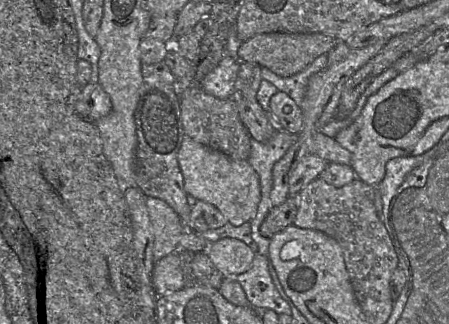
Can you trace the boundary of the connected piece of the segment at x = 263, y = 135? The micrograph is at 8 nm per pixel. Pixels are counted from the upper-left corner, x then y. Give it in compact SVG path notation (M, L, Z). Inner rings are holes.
M241 62L231 94L250 137L259 142L267 141L275 132L256 98L262 80L259 65Z

